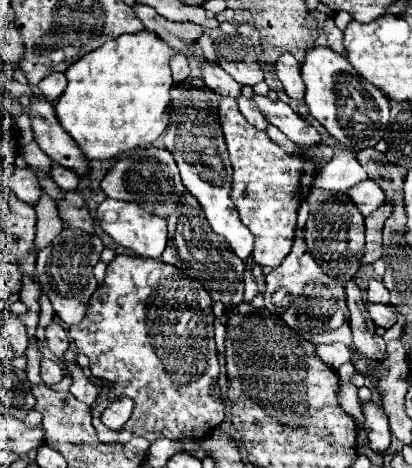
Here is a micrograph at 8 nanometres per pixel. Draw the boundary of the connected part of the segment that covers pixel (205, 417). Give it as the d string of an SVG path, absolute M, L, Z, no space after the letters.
M116 255L114 261L108 263L104 283L102 283L102 285L96 289L96 293L92 295L84 319L82 319L78 325L72 325L72 327L70 327L70 339L74 341L76 351L84 353L84 355L90 359L90 371L92 371L92 375L98 377L98 379L106 379L108 383L114 383L114 387L110 387L110 391L108 391L108 399L110 399L110 401L118 399L120 395L126 395L126 397L130 397L130 399L134 401L132 417L130 417L130 421L122 427L122 431L106 429L106 425L104 425L102 419L100 419L100 415L102 415L104 409L94 409L94 411L92 411L92 423L94 423L94 429L96 429L100 441L104 441L104 443L128 443L132 437L146 437L150 443L154 443L154 441L160 439L160 437L168 437L168 439L182 439L182 437L202 439L202 437L206 437L216 425L220 425L220 423L224 421L224 405L222 405L222 403L216 403L216 401L210 397L210 393L208 393L212 381L214 381L214 379L218 377L218 373L220 373L218 355L216 355L216 345L214 345L212 297L208 295L208 291L206 291L196 279L192 279L190 275L186 275L182 269L178 269L178 267L174 267L174 265L168 265L168 263L160 261L160 259L144 259L144 257Z

